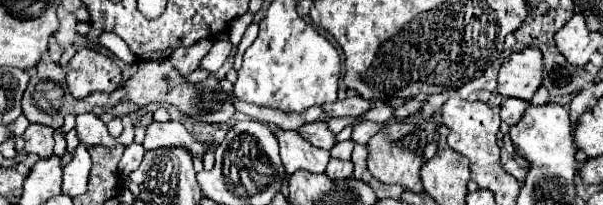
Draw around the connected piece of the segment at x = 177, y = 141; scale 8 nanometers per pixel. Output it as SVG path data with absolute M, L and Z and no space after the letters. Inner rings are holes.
M177 121L167 123L151 123L145 131L145 151L151 149L163 149L163 147L183 147L193 157L205 155L209 151L209 143L201 143L191 137L191 133L185 131L185 127Z

